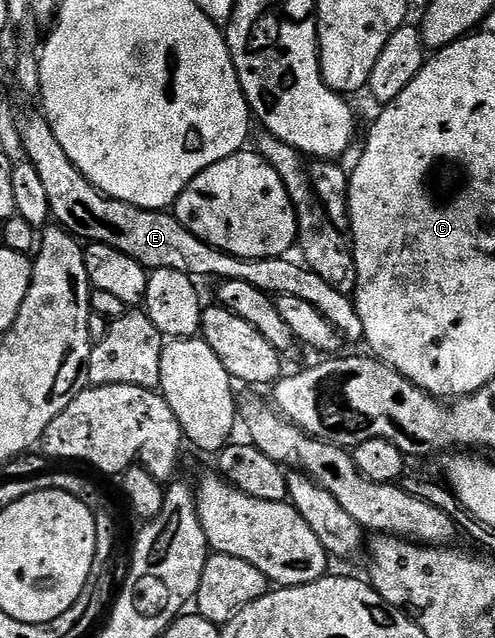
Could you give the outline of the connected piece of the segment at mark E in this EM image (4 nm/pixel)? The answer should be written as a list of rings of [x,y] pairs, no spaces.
[[[20,115],[17,116],[16,123],[18,133],[21,135],[22,145],[25,147],[27,161],[34,167],[34,171],[38,171],[38,176],[42,178],[42,184],[44,190],[46,190],[46,196],[50,198],[52,221],[59,228],[72,234],[73,237],[84,243],[114,247],[114,251],[122,251],[122,255],[130,255],[130,259],[134,259],[149,271],[153,269],[173,269],[174,271],[182,271],[193,279],[216,277],[217,282],[239,279],[242,283],[250,283],[253,287],[258,287],[258,291],[269,294],[276,299],[281,297],[302,299],[305,303],[310,303],[310,307],[314,307],[314,311],[318,311],[318,315],[326,318],[337,329],[345,342],[363,342],[362,319],[358,319],[355,300],[351,296],[336,290],[330,283],[326,283],[311,269],[300,263],[295,265],[294,262],[288,261],[287,256],[263,257],[262,259],[235,257],[226,251],[214,248],[213,245],[206,244],[202,239],[198,239],[198,235],[194,235],[186,227],[182,227],[182,223],[171,212],[162,209],[134,207],[130,203],[122,203],[113,197],[106,197],[102,190],[94,187],[94,183],[90,183],[90,179],[86,179],[86,175],[82,175],[82,171],[78,171],[78,167],[74,167],[74,163],[70,163],[70,158],[66,155],[66,151],[62,151],[62,146],[59,145],[54,131],[50,131],[50,123],[46,118],[42,115],[36,115],[36,117]]]

